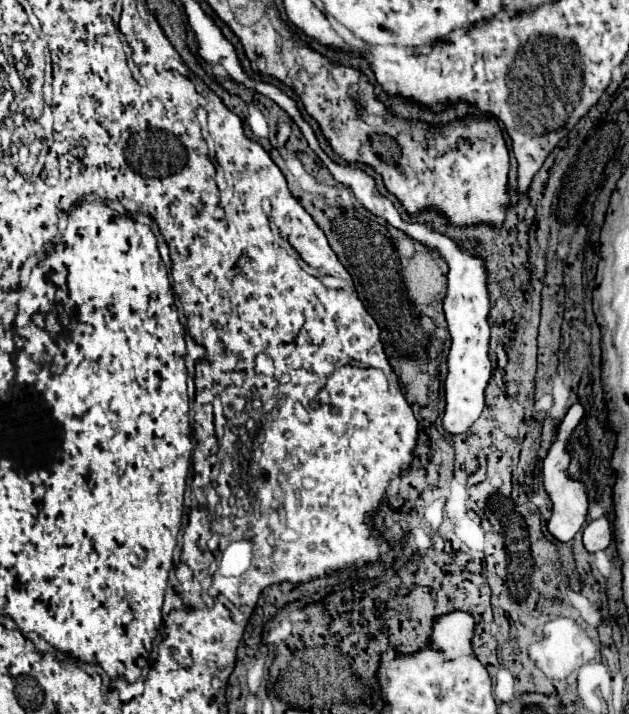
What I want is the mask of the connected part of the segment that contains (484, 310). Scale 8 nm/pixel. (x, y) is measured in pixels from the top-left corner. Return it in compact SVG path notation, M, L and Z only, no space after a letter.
M379 206L375 210L377 216L385 218L391 226L399 228L413 240L423 240L427 248L435 248L443 260L447 260L449 274L447 274L447 296L443 300L443 312L447 318L447 326L451 332L451 348L447 354L447 368L449 374L445 378L445 412L443 412L443 430L449 434L463 434L467 432L473 422L479 418L485 400L483 390L491 378L491 362L487 356L489 348L489 296L487 296L487 272L481 258L475 258L475 254L461 252L457 244L449 242L447 236L437 234L431 230L429 224L409 224L403 222L397 212L379 212Z

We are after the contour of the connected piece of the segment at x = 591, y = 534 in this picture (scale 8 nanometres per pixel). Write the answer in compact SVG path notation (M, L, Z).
M603 514L601 518L589 522L583 528L583 544L587 552L599 552L605 550L613 540L613 530L611 530L611 520L609 514Z

